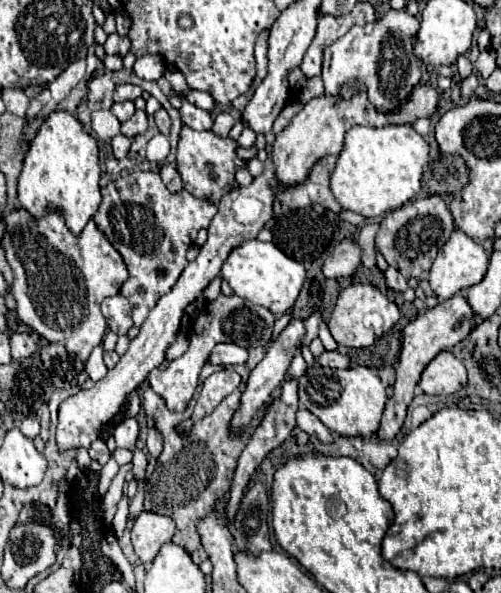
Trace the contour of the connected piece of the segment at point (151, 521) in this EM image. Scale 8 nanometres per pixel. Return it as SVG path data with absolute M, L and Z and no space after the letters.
M142 511L132 527L132 545L136 555L144 565L148 565L160 551L164 543L168 543L174 535L174 519Z

